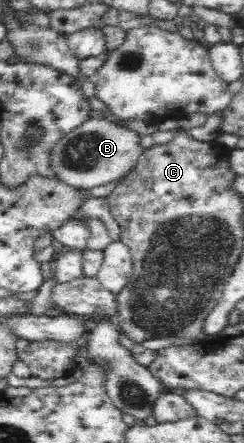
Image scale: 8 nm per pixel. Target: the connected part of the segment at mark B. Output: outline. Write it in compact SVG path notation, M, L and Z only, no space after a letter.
M90 118L81 126L62 135L48 151L50 170L55 179L72 188L91 188L118 181L136 165L142 147L138 144L139 135L122 126L116 126L108 119Z

